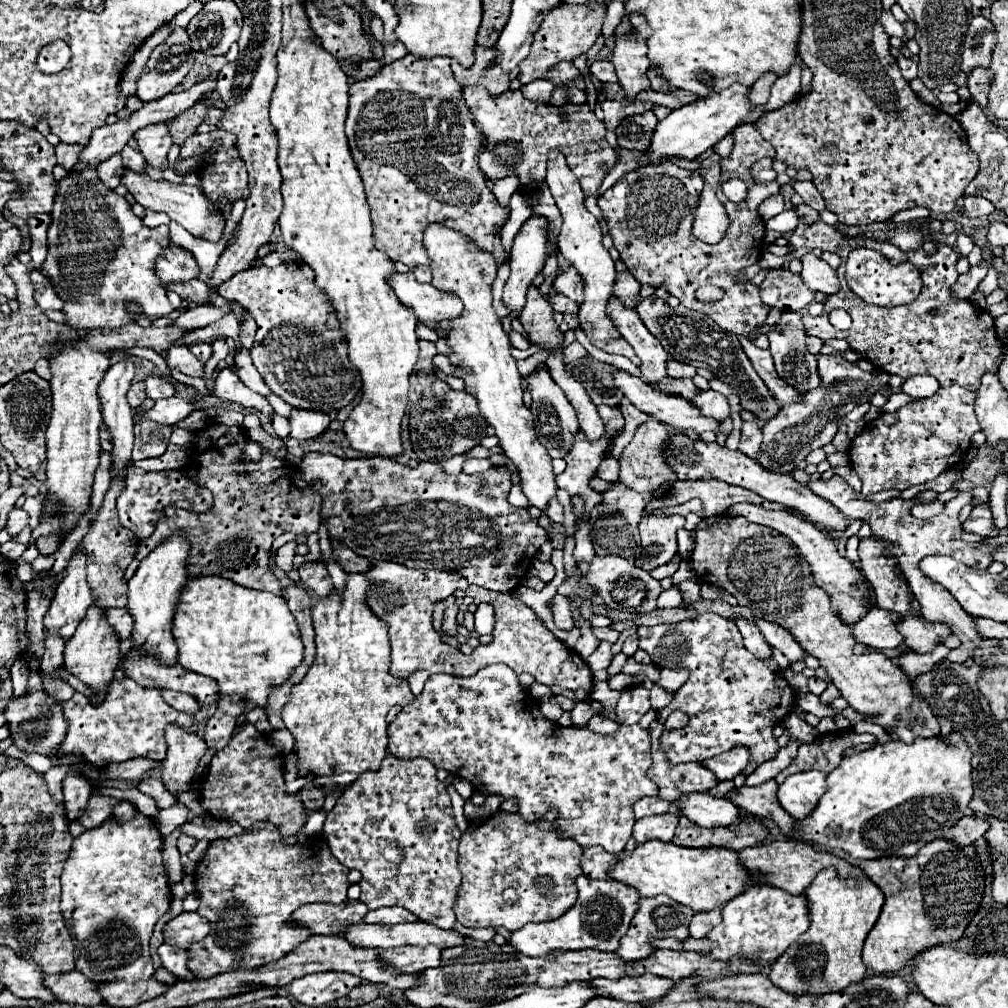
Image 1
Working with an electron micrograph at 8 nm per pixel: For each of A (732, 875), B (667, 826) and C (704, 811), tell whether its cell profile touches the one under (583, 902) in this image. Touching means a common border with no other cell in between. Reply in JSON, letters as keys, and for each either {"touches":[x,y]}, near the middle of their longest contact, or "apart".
{"A":{"touches":[627,884]},"B":"apart","C":"apart"}

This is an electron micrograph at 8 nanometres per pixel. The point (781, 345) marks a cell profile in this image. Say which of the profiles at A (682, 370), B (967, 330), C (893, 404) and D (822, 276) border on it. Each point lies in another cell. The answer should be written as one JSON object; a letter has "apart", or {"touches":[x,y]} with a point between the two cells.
{"A":"apart","B":{"touches":[803,324]},"C":"apart","D":"apart"}

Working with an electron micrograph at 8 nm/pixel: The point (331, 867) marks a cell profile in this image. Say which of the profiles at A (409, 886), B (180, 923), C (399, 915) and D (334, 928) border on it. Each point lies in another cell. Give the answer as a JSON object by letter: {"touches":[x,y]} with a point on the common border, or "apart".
{"A":{"touches":[336,857]},"B":{"touches":[208,931]},"C":"apart","D":{"touches":[311,903]}}

